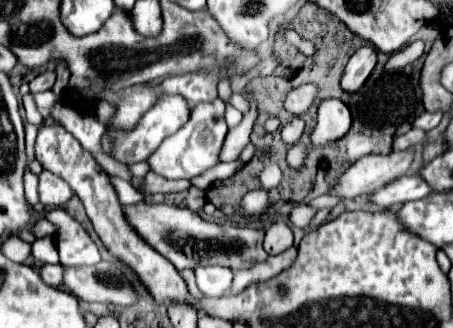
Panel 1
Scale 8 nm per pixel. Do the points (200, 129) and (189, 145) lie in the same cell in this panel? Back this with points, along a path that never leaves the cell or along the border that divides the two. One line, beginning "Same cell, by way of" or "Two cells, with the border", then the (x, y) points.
Same cell, by way of (193, 138)

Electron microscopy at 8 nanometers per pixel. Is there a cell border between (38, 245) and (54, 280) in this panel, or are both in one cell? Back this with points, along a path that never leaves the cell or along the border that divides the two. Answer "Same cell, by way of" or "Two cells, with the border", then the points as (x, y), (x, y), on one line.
Two cells, with the border (38, 265), (47, 263), (59, 263)

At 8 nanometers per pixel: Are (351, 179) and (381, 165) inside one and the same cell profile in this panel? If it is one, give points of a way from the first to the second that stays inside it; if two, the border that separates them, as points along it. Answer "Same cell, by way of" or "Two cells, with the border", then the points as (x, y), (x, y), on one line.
Same cell, by way of (367, 176)

